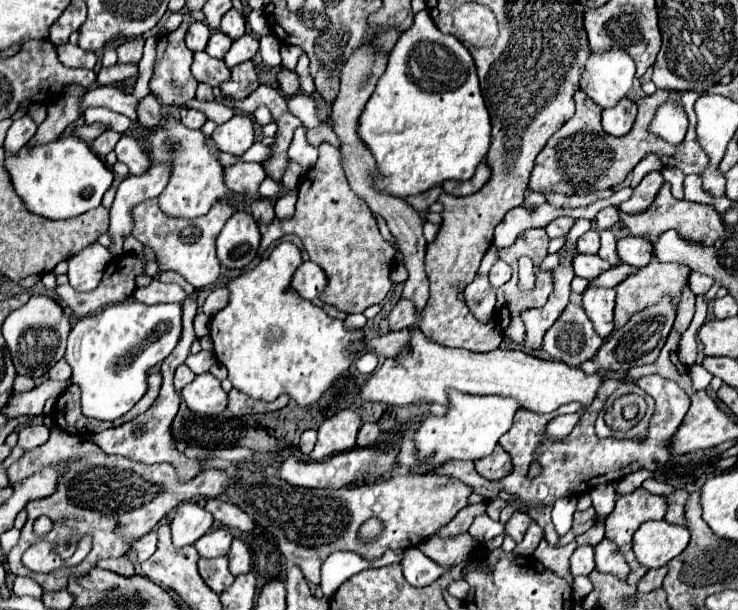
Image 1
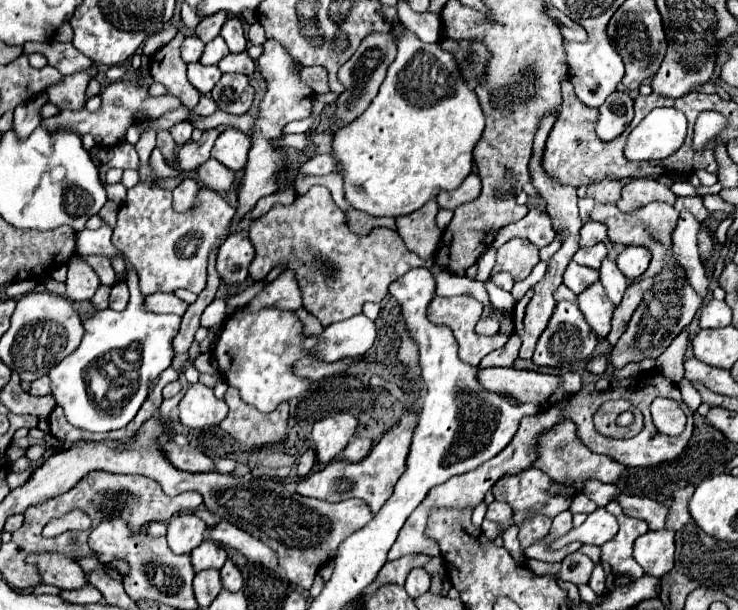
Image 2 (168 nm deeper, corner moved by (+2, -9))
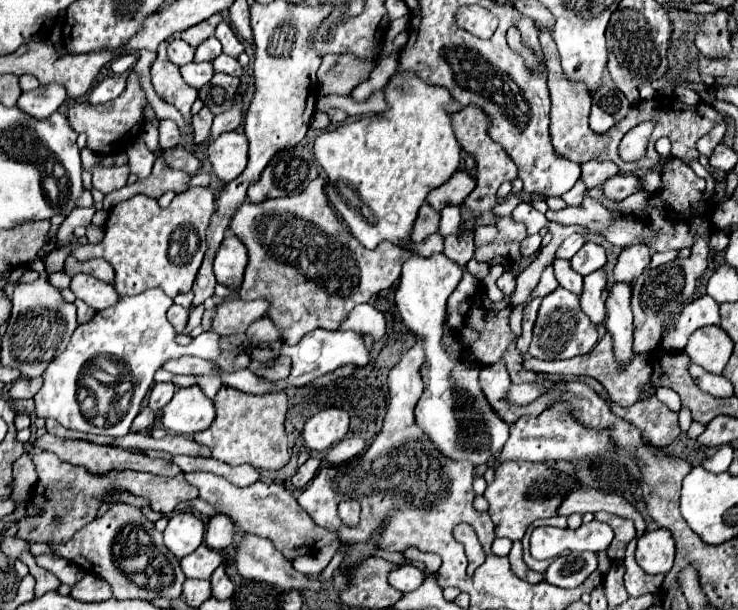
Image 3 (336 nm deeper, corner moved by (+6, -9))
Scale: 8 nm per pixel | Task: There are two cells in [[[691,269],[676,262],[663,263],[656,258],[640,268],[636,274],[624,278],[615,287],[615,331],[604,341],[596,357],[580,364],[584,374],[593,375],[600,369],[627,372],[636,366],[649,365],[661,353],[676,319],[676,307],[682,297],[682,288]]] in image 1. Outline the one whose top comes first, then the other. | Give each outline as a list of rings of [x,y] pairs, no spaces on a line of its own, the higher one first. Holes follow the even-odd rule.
[[[652,258],[651,262],[647,266],[640,268],[636,274],[631,274],[631,276],[624,278],[623,282],[614,288],[616,293],[615,328],[623,327],[631,319],[631,316],[639,313],[640,310],[660,303],[662,296],[671,296],[672,303],[676,306],[679,305],[682,288],[688,281],[690,272],[692,270],[684,264],[676,262],[663,263],[656,258]]]
[[[662,296],[660,303],[640,310],[631,316],[631,319],[623,327],[611,332],[604,341],[596,357],[580,364],[579,369],[584,374],[593,375],[600,369],[621,370],[627,372],[636,366],[649,365],[656,360],[661,353],[661,348],[667,341],[676,319],[676,305],[672,303],[671,296]]]

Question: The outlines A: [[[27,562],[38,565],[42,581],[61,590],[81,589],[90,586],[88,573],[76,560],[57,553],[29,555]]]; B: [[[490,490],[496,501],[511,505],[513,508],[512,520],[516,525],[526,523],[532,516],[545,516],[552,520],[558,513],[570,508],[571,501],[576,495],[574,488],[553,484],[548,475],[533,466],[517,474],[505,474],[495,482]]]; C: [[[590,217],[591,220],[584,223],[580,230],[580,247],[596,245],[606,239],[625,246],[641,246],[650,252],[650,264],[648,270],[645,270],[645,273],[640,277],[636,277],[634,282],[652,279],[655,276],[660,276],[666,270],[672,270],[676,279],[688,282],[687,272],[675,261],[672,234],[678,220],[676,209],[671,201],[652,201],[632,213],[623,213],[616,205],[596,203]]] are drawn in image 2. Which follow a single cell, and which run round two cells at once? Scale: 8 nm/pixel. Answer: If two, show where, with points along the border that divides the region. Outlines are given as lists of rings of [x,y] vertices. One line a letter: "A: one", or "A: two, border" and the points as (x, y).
A: one
B: one
C: two, border (591, 220), (601, 222), (606, 227), (607, 238)

